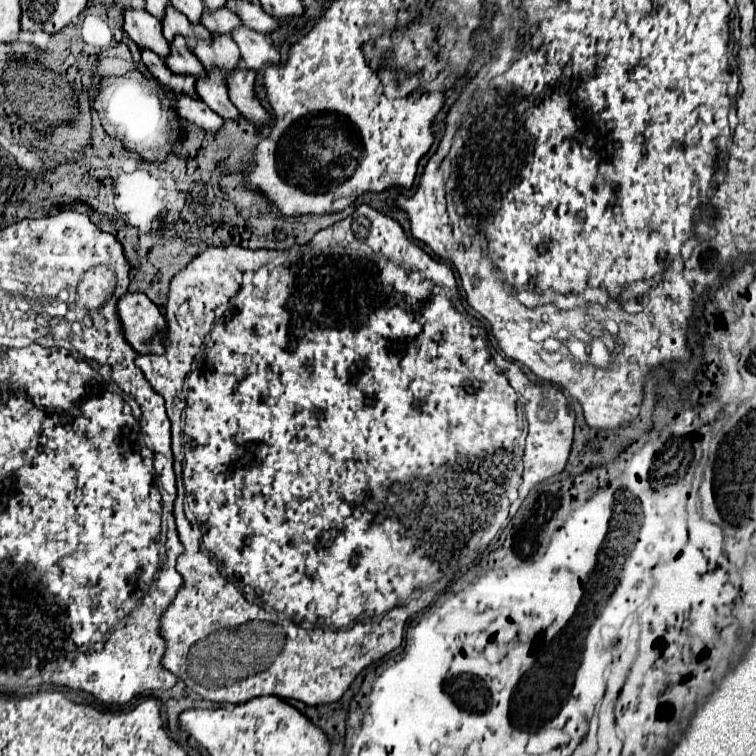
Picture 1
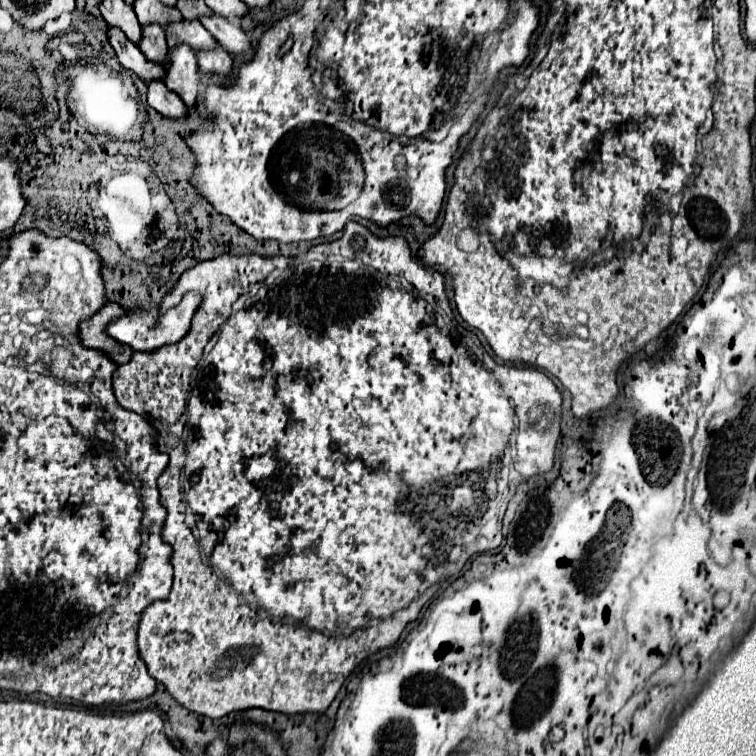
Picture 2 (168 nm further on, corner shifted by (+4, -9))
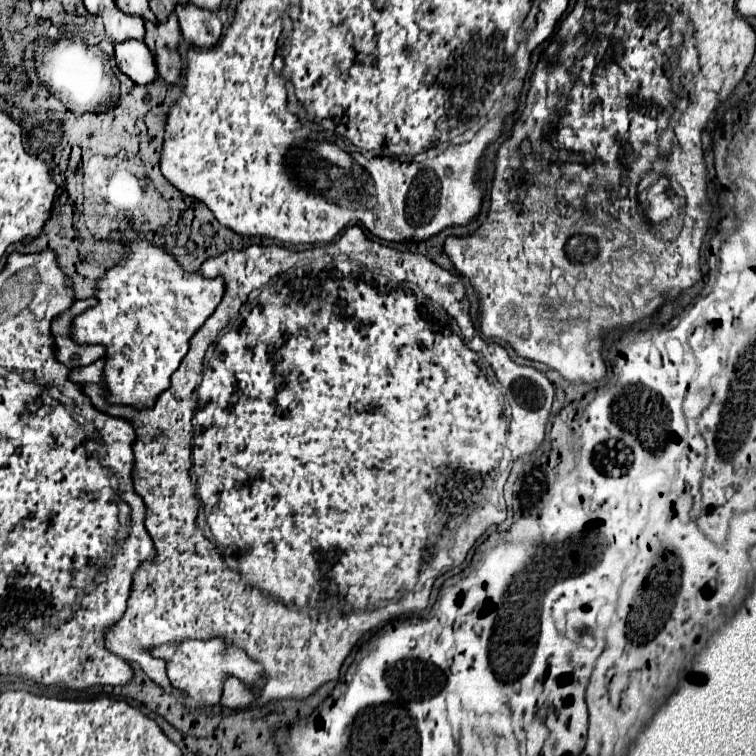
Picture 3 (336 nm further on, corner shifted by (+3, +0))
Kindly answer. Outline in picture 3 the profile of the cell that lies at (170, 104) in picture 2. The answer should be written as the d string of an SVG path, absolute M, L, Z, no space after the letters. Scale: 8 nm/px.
M128 40L114 44L116 50L116 64L118 68L130 76L136 84L148 86L158 80L158 68L152 52L140 40Z

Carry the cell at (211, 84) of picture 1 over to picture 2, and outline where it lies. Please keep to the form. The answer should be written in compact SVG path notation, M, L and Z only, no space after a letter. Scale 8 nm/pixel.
M185 43L175 45L173 49L167 51L163 69L165 69L163 81L167 89L175 91L187 107L193 107L195 97L197 97L197 83L199 83L197 59L195 59L193 49Z

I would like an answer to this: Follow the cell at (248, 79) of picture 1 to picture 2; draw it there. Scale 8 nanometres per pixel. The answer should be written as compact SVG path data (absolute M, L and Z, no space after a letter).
M217 45L211 51L195 51L195 55L197 55L199 71L205 71L203 75L207 75L207 77L221 75L223 77L223 75L231 73L233 59L231 59L231 55L221 45Z

